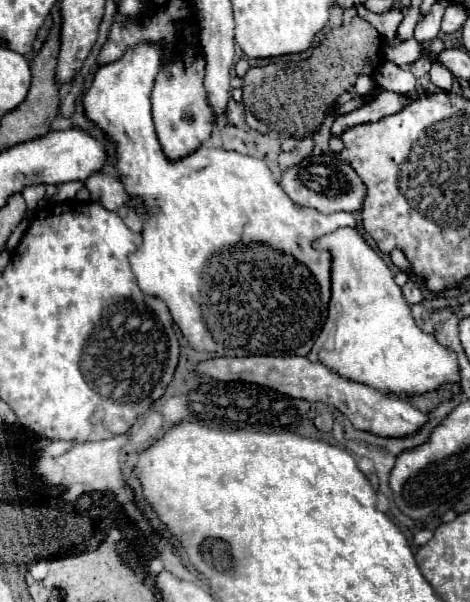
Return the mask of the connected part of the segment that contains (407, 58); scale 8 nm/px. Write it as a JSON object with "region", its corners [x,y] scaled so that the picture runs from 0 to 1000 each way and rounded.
{"region":[[[838,61],[834,68],[821,68],[821,71],[834,78],[834,105],[843,108],[868,108],[894,98],[894,71],[885,65],[855,68]]]}

